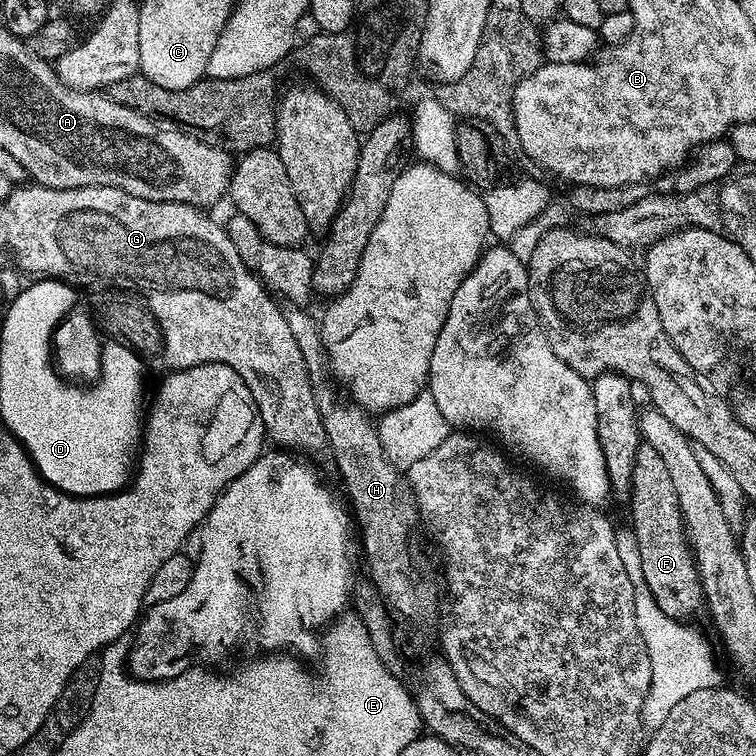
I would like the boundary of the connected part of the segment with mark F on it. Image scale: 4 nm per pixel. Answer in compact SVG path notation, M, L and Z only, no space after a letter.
M641 443L634 454L632 489L628 492L626 503L632 511L630 531L638 542L644 587L650 590L654 602L658 602L658 610L662 610L662 614L675 620L691 621L691 616L698 615L705 607L700 572L684 531L674 481L670 479L662 454L646 443Z

